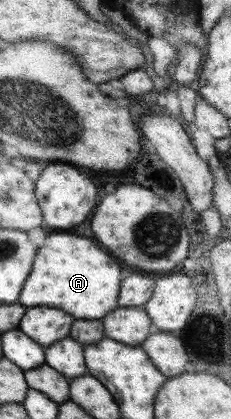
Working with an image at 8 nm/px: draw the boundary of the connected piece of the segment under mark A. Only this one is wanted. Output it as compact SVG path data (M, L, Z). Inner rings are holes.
M53 233L45 239L43 247L39 247L39 257L35 257L35 273L31 273L31 281L23 285L23 297L19 297L19 303L27 307L45 305L67 309L67 313L75 319L101 319L117 307L119 281L119 265L93 241L77 235Z

